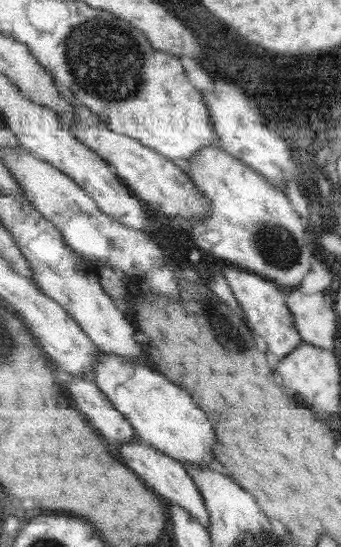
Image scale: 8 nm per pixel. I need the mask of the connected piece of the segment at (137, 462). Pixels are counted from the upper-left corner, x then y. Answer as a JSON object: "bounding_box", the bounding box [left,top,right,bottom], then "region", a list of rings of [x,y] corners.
{"bounding_box":[119,440,209,530],"region":[[[139,440],[131,441],[131,443],[121,443],[119,445],[119,457],[160,500],[169,503],[171,506],[181,507],[183,511],[187,511],[193,519],[197,520],[197,523],[200,523],[207,530],[207,527],[209,527],[209,514],[205,510],[201,494],[193,484],[193,480],[189,478],[185,468],[177,463],[175,459],[163,455],[161,451],[155,451],[149,444]]]}

